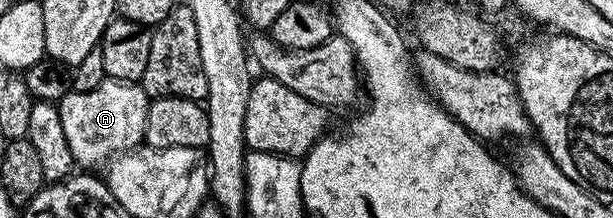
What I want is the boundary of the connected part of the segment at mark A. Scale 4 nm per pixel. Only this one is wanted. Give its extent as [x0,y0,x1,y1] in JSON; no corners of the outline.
[59,77,151,169]

